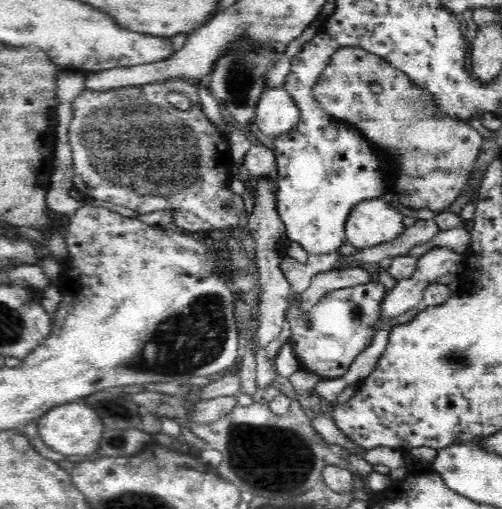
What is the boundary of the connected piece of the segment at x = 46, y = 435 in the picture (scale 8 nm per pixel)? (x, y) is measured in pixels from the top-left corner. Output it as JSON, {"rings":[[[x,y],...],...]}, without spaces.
{"rings":[[[67,403],[54,407],[37,420],[40,439],[55,451],[63,455],[95,455],[99,452],[99,442],[105,427],[93,407],[85,403]]]}

